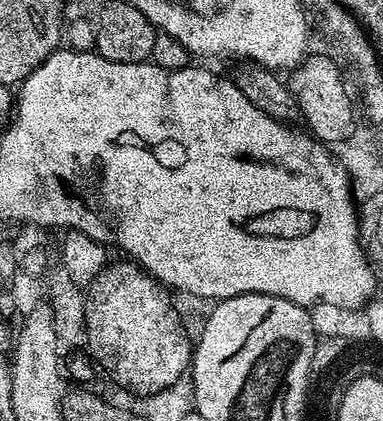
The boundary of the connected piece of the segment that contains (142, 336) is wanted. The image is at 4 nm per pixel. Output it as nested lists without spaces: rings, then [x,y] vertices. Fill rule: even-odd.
[[[113,261],[105,266],[87,287],[88,300],[83,303],[86,345],[88,344],[86,350],[94,359],[95,365],[111,377],[117,386],[134,388],[134,392],[140,394],[160,393],[163,389],[170,388],[182,375],[189,373],[194,342],[191,337],[188,339],[188,330],[180,323],[180,314],[172,303],[173,295],[166,287],[135,262],[123,261]]]

